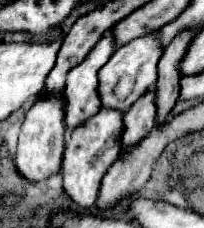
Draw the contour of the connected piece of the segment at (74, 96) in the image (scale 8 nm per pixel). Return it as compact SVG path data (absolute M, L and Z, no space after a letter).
M108 31L98 41L96 49L92 49L92 53L68 73L68 81L62 91L64 123L68 131L76 129L84 121L88 121L88 117L100 111L100 101L96 97L96 77L98 77L100 67L114 53L114 49L116 47L112 41L112 31Z

